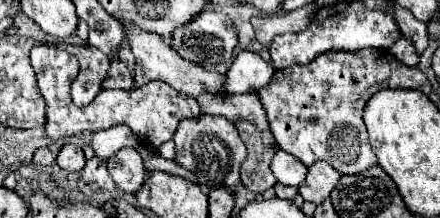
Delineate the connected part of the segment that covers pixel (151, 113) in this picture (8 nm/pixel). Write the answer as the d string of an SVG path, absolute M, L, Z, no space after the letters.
M37 45L31 51L31 65L37 73L39 79L39 89L41 95L45 97L47 103L47 123L45 123L45 133L49 139L59 139L65 135L79 135L79 133L95 133L103 131L115 125L127 125L143 145L149 147L159 147L165 141L173 139L173 133L177 129L177 123L185 117L199 117L201 107L195 97L181 95L173 91L167 83L147 83L145 87L135 87L131 91L107 91L99 93L89 107L75 107L71 103L71 83L77 77L79 71L79 61L69 55L67 51L59 47L47 47L47 45Z

